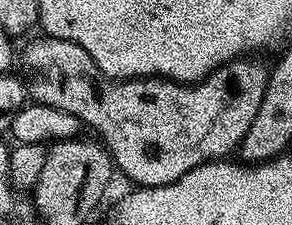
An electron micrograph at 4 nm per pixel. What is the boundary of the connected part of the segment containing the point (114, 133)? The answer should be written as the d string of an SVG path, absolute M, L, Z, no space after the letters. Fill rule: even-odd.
M58 37L42 38L21 51L21 78L28 96L41 105L53 105L53 109L65 109L65 113L73 113L80 124L87 126L88 123L107 148L114 166L118 170L120 167L135 182L132 184L139 187L164 187L175 183L202 163L213 163L230 156L227 154L230 151L232 154L242 143L245 133L249 133L249 125L253 125L253 117L257 117L257 109L261 109L261 101L265 97L269 67L255 59L259 57L233 59L194 85L174 83L162 77L116 81L103 74L103 70L81 45ZM151 95L175 95L177 111L143 111L145 105L151 105Z

